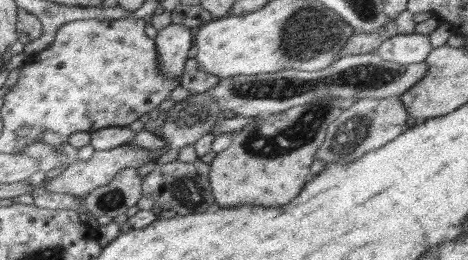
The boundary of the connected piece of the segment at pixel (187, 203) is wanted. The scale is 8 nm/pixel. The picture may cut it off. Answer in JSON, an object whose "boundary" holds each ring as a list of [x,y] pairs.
{"boundary":[[[177,158],[171,163],[156,165],[155,169],[142,179],[143,193],[136,206],[140,210],[152,211],[156,220],[203,213],[216,203],[211,193],[209,175],[210,165],[200,160],[183,163]]]}

